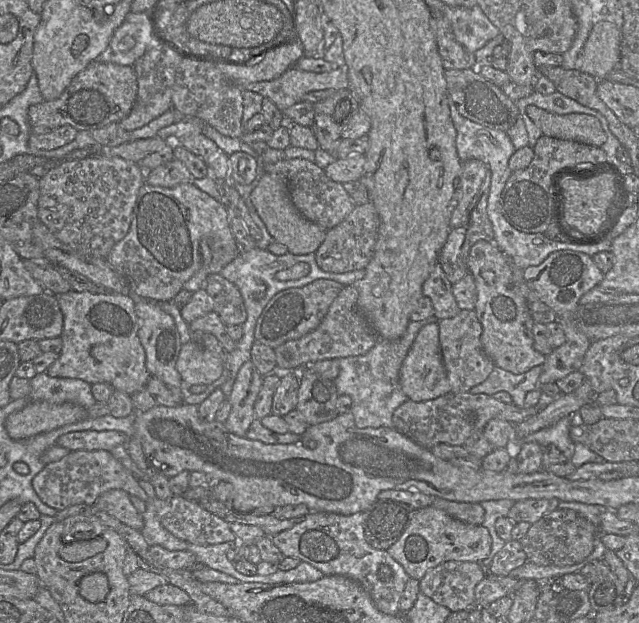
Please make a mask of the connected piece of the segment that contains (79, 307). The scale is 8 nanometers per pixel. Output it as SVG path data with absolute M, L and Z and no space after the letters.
M89 291L69 292L56 295L64 317L61 334L62 350L56 361L47 369L50 377L75 378L94 383L109 383L115 390L128 395L141 391L151 377L146 367L146 353L138 337L139 322L133 299L122 293L99 294Z

